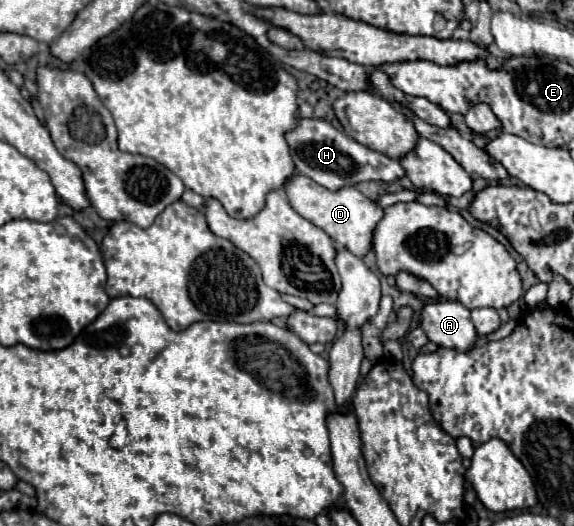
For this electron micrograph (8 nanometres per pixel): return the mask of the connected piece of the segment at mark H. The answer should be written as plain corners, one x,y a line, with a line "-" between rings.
303,118
297,128
287,134
287,142
291,146
291,156
299,174
315,180
319,186
337,192
345,186
355,186
359,182
393,182
405,176
399,160
383,156
357,140
349,138
345,132
337,130
325,120
319,118

